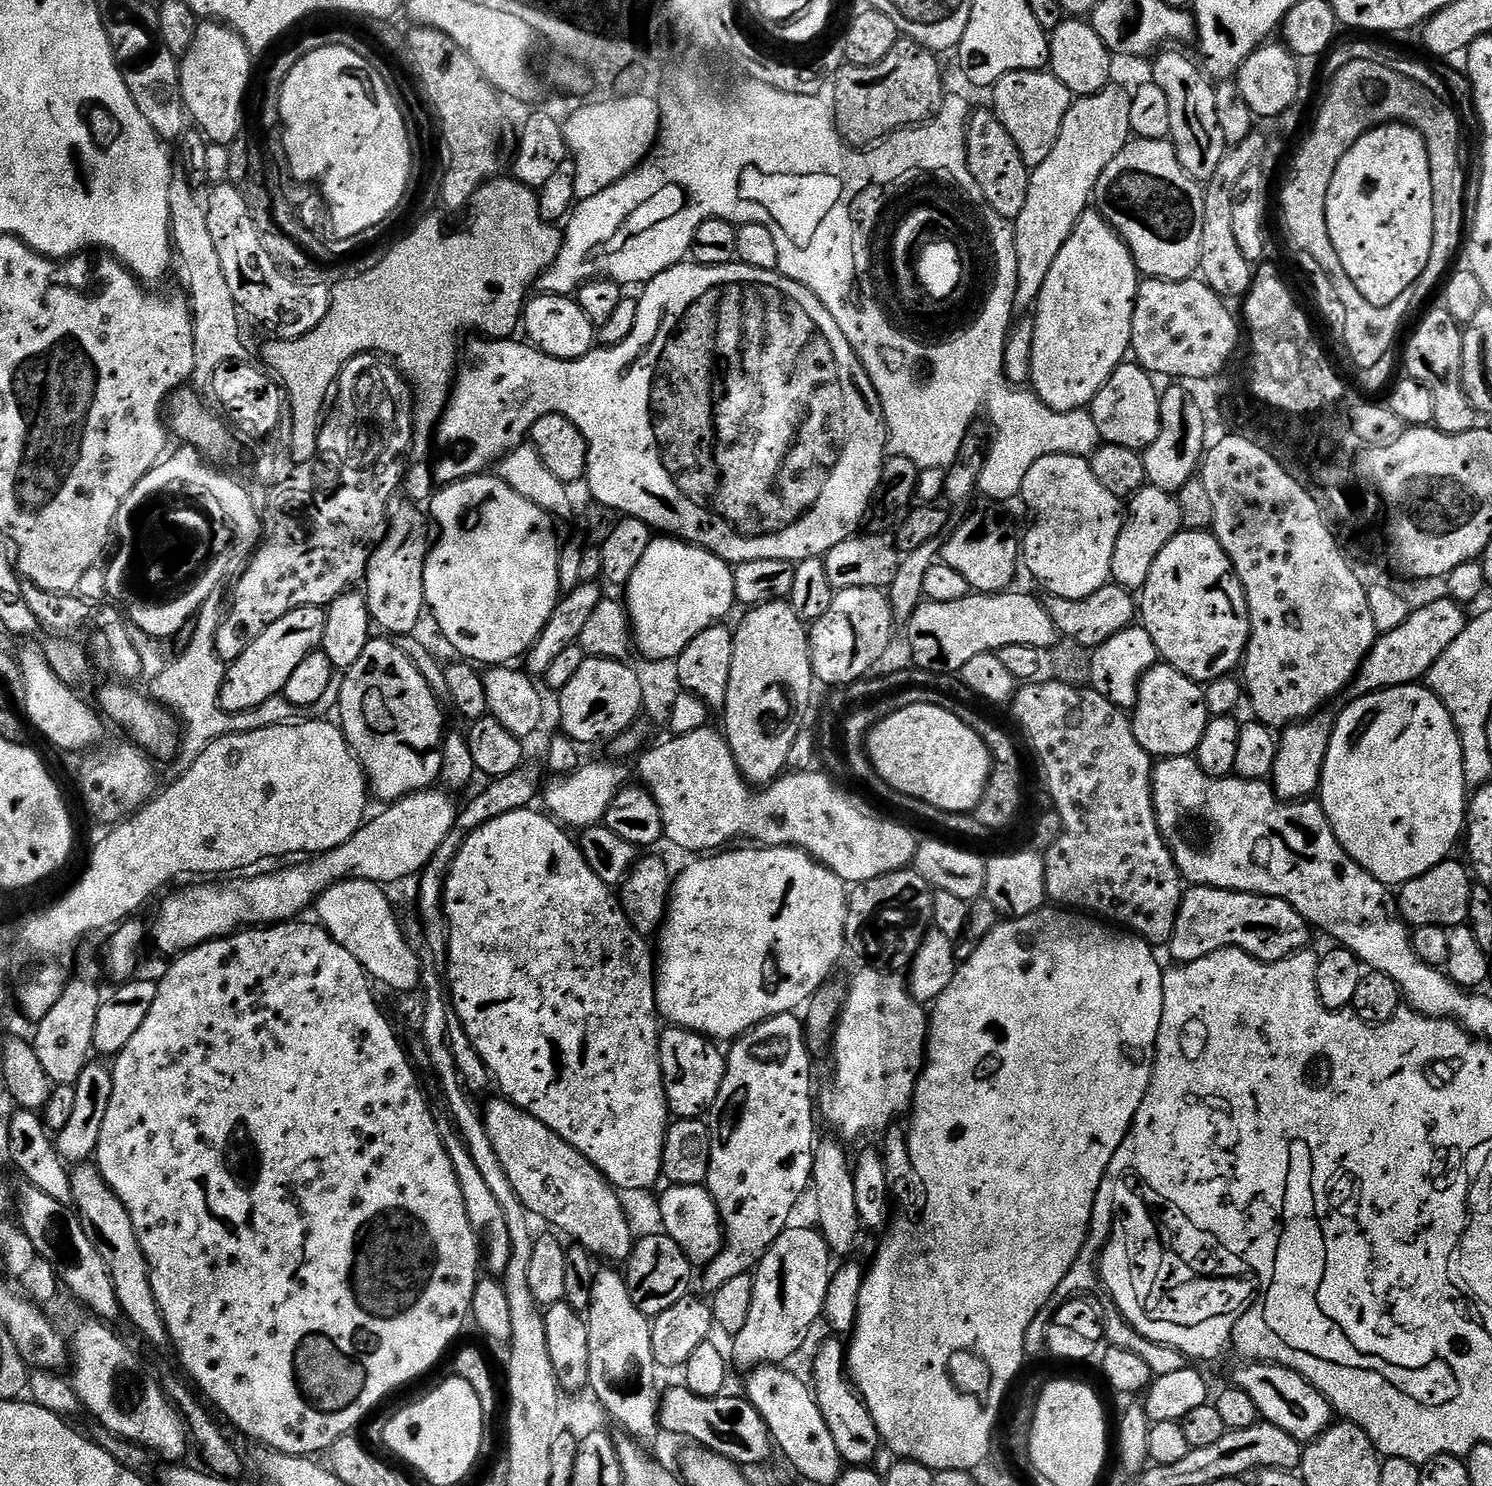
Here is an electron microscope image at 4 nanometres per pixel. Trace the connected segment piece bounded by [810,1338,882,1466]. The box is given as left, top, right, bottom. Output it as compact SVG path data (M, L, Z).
M832 1338L828 1340L816 1352L816 1357L812 1360L812 1380L810 1387L816 1397L822 1418L826 1418L826 1426L830 1426L830 1434L834 1438L834 1446L838 1446L838 1454L841 1461L848 1466L868 1466L873 1463L879 1452L882 1452L882 1441L878 1434L878 1426L874 1426L874 1418L870 1414L868 1407L864 1405L864 1399L856 1390L856 1385L852 1383L846 1371L846 1344L843 1339Z

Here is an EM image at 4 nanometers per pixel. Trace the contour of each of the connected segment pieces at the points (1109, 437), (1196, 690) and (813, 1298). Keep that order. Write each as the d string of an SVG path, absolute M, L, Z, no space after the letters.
M1136 362L1119 364L1110 374L1110 378L1098 390L1092 399L1090 411L1094 418L1094 426L1098 426L1098 434L1104 444L1129 448L1139 453L1149 448L1158 438L1160 429L1160 397L1154 390L1151 372L1141 368Z
M1157 662L1140 679L1136 706L1131 709L1130 719L1134 738L1138 738L1138 742L1149 756L1153 758L1192 756L1202 740L1210 719L1204 688L1168 664Z
M785 1228L756 1265L754 1302L750 1302L746 1326L730 1340L730 1356L735 1367L737 1364L743 1370L751 1370L761 1364L783 1365L788 1362L784 1360L790 1359L807 1342L816 1320L818 1324L823 1317L826 1290L834 1271L834 1255L822 1232L812 1228Z

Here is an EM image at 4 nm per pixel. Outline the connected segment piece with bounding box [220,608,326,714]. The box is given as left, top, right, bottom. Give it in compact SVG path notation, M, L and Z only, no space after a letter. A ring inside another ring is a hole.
M299 608L290 610L283 618L278 618L242 654L237 660L227 665L222 690L220 691L220 708L229 714L251 713L270 700L275 700L283 693L290 674L306 662L311 652L320 648L326 630L326 611L324 608Z

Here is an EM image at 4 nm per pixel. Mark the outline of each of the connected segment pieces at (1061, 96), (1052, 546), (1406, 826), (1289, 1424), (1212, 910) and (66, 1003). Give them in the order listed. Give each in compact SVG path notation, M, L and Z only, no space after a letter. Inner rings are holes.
M1018 70L998 81L990 95L991 111L996 113L998 122L1006 126L1006 134L1014 138L1014 146L1018 146L1018 154L1022 154L1022 162L1027 168L1033 170L1046 161L1058 142L1063 118L1073 104L1071 90L1050 70Z
M1050 454L1038 458L1022 482L1022 500L1032 511L1032 525L1022 536L1022 564L1041 584L1049 596L1058 598L1086 598L1102 585L1109 583L1112 575L1114 542L1120 533L1122 523L1122 500L1112 494L1094 476L1091 463L1083 456Z
M1420 682L1399 685L1396 688L1386 688L1360 699L1353 699L1349 704L1349 708L1337 720L1335 718L1334 723L1331 725L1328 749L1325 752L1324 765L1321 766L1318 803L1322 806L1322 810L1330 822L1332 832L1338 838L1338 842L1346 850L1346 854L1350 859L1358 862L1358 866L1365 868L1378 882L1389 886L1402 886L1449 859L1453 855L1452 847L1455 844L1457 847L1458 841L1465 831L1466 809L1470 799L1470 789L1465 784L1464 775L1462 774L1462 742L1460 741L1460 735L1444 703Z
M1259 1362L1245 1363L1245 1368L1236 1372L1235 1387L1242 1389L1254 1402L1254 1406L1260 1412L1260 1420L1278 1426L1290 1434L1290 1438L1301 1442L1311 1442L1321 1436L1326 1429L1334 1423L1334 1409L1332 1403L1327 1400L1320 1391L1310 1383L1301 1372L1295 1372L1292 1368L1284 1368L1281 1364L1261 1364Z
M1192 886L1180 899L1172 937L1166 945L1176 964L1198 962L1206 954L1223 948L1237 948L1264 964L1273 964L1309 947L1311 927L1282 898L1259 896L1253 892L1231 892L1225 888Z
M92 952L75 953L76 973L73 971L68 978L68 984L62 990L62 998L54 1002L54 1010L46 1014L35 1025L36 1040L34 1047L38 1054L38 1062L42 1062L42 1070L52 1080L53 1085L75 1085L82 1070L89 1067L88 1055L93 1055L94 1022L98 1018L98 1010L102 1003L100 996L100 976L102 980L102 964Z

